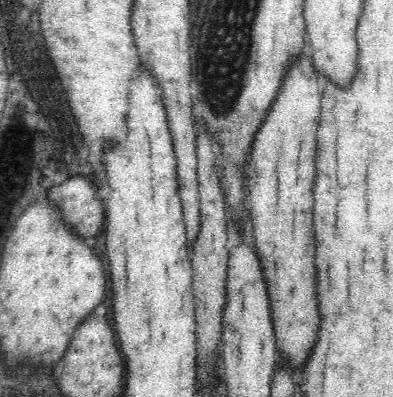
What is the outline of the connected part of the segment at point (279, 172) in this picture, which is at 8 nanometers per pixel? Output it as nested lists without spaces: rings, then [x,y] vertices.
[[[304,52],[298,60],[292,60],[288,71],[284,71],[283,83],[270,111],[254,135],[251,157],[244,167],[247,188],[250,191],[251,218],[255,251],[260,260],[267,294],[270,300],[271,320],[273,323],[276,347],[283,363],[292,374],[304,367],[316,337],[320,331],[320,312],[316,297],[315,239],[313,224],[313,183],[315,182],[315,163],[317,150],[317,129],[320,121],[321,91],[320,79],[311,62],[309,52]]]

